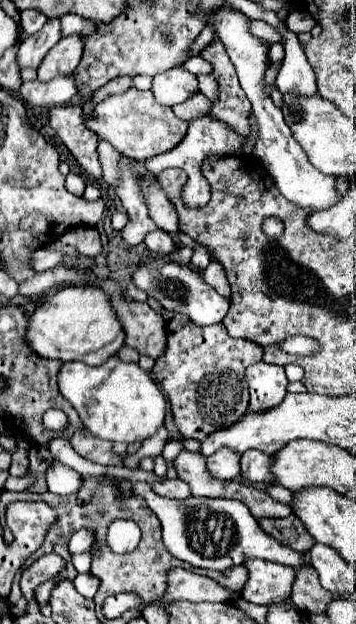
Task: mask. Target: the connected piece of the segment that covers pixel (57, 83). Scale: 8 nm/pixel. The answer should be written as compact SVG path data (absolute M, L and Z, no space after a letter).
M59 75L47 83L33 79L33 81L25 81L19 93L21 99L27 101L29 105L37 105L37 107L67 105L77 93L77 83L73 75Z

